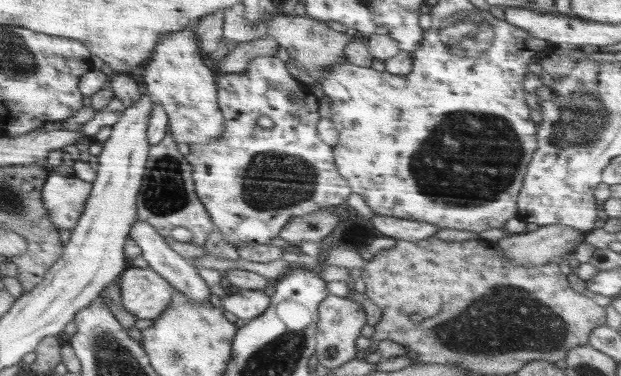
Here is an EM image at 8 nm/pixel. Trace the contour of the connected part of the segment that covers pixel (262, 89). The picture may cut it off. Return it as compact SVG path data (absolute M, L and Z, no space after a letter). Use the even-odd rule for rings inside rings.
M257 56L249 61L245 71L218 74L216 84L225 132L205 144L189 144L190 152L185 158L193 167L196 195L225 242L235 247L267 244L279 237L293 217L319 209L333 209L345 203L351 194L350 186L339 174L333 147L323 142L317 132L320 101L307 86L287 72L285 63L279 57ZM260 116L268 116L275 125L271 128L259 126L257 119Z

